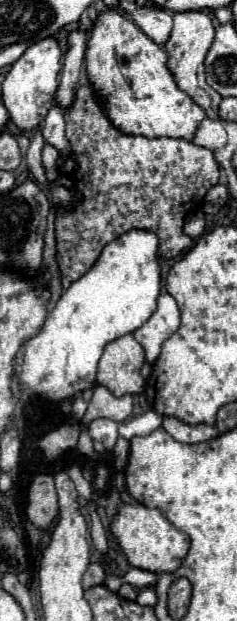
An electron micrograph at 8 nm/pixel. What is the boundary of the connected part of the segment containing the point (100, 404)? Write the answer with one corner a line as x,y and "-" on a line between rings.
96,386
82,422
88,424
94,418
110,418
116,422
126,422
132,418
132,408
134,408
132,396
126,394
122,398
116,398
108,388

